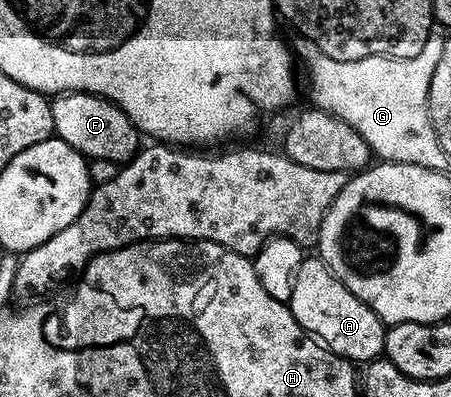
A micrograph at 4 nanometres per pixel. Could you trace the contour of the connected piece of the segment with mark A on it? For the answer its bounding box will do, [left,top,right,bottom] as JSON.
[287,259,387,362]

